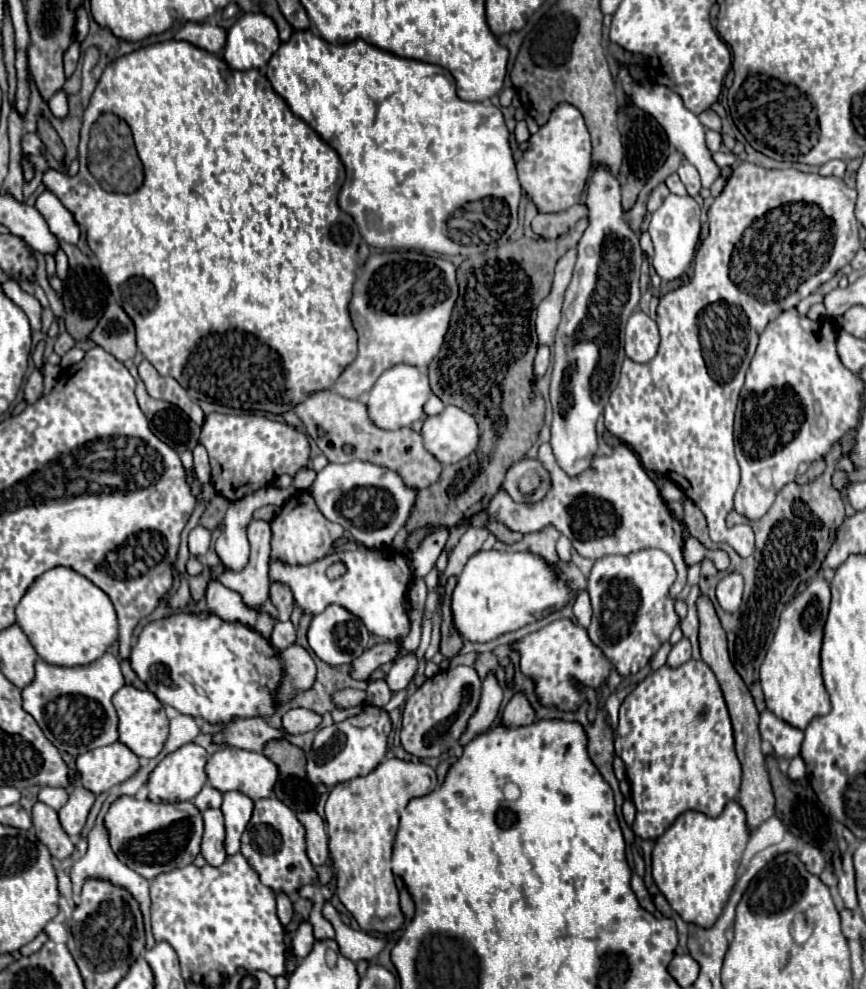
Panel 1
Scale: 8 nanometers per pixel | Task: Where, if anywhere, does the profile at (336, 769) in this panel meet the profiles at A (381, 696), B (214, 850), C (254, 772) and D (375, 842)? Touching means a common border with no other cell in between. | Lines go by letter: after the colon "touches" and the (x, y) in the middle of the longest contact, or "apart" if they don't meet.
A: touches (374, 705)
B: apart
C: apart
D: touches (359, 775)

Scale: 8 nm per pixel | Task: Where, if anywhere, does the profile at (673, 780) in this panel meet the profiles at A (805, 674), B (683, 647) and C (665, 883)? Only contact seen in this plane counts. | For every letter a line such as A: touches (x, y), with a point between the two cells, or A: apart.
A: apart
B: touches (678, 665)
C: touches (695, 811)

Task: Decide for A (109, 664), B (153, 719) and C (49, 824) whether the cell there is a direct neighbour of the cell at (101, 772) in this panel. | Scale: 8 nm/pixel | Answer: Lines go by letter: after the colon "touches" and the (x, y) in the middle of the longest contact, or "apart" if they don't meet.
A: touches (96, 747)
B: touches (130, 749)
C: apart

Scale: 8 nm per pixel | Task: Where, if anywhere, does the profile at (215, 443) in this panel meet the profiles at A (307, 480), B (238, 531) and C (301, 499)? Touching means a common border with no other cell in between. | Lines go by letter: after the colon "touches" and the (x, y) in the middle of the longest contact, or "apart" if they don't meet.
A: touches (300, 469)
B: touches (250, 493)
C: apart

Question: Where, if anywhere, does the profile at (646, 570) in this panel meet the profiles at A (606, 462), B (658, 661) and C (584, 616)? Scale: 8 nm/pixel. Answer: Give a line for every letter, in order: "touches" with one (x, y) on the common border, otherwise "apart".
A: touches (646, 549)
B: touches (657, 650)
C: touches (591, 607)

